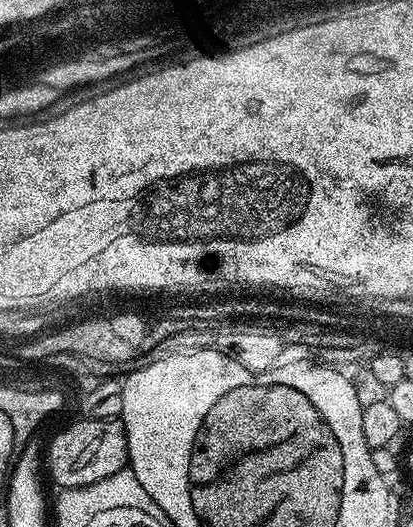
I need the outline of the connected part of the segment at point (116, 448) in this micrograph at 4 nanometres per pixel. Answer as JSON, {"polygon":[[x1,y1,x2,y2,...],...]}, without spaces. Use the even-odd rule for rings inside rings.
{"polygon":[[83,418,66,426,44,450,44,462,50,465,50,478,62,490,96,484,116,472,127,469,130,453,126,430,118,418]]}

